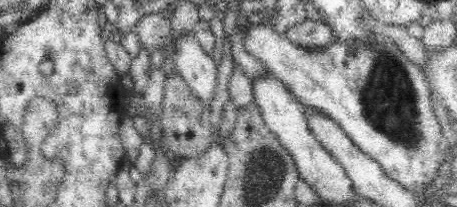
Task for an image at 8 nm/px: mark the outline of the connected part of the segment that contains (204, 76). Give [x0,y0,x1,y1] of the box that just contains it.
[172,31,217,110]

